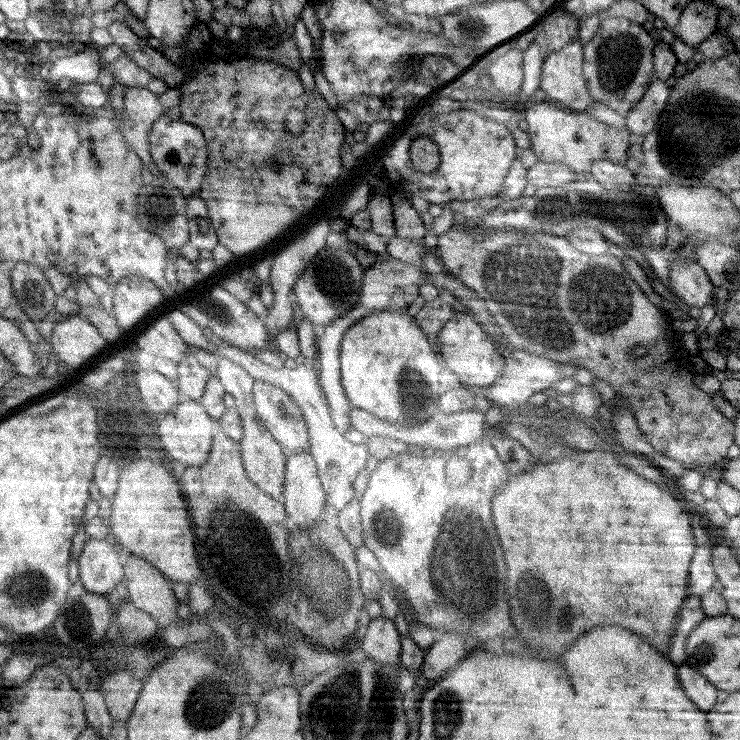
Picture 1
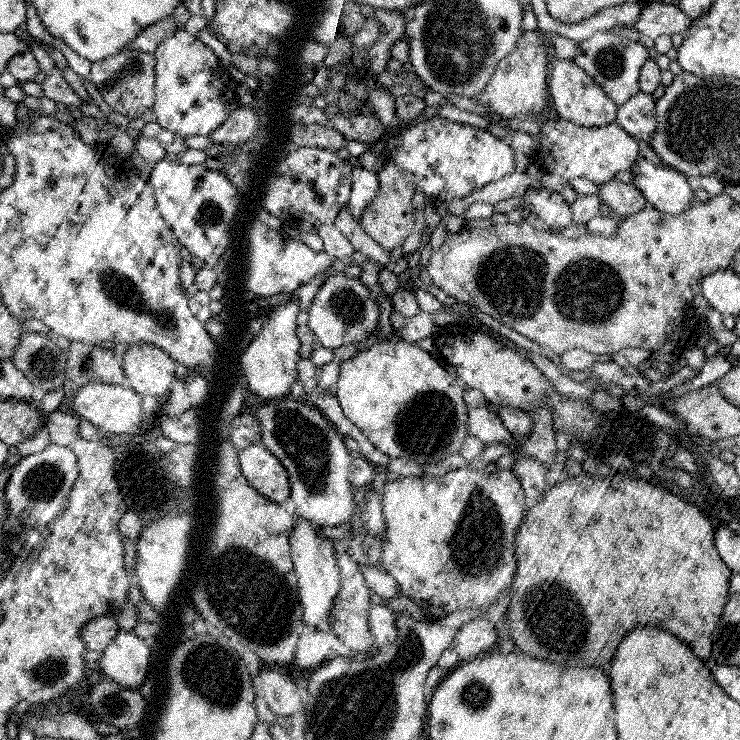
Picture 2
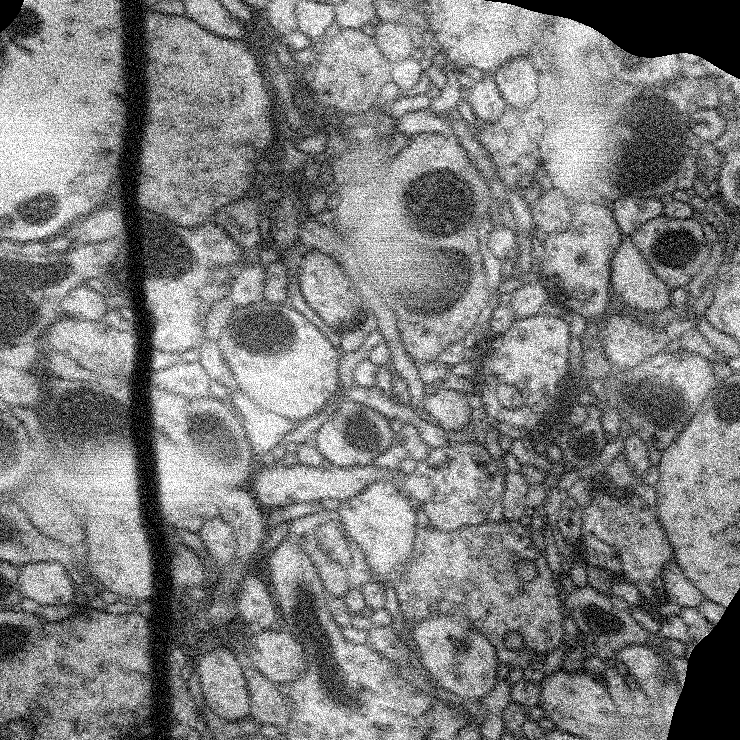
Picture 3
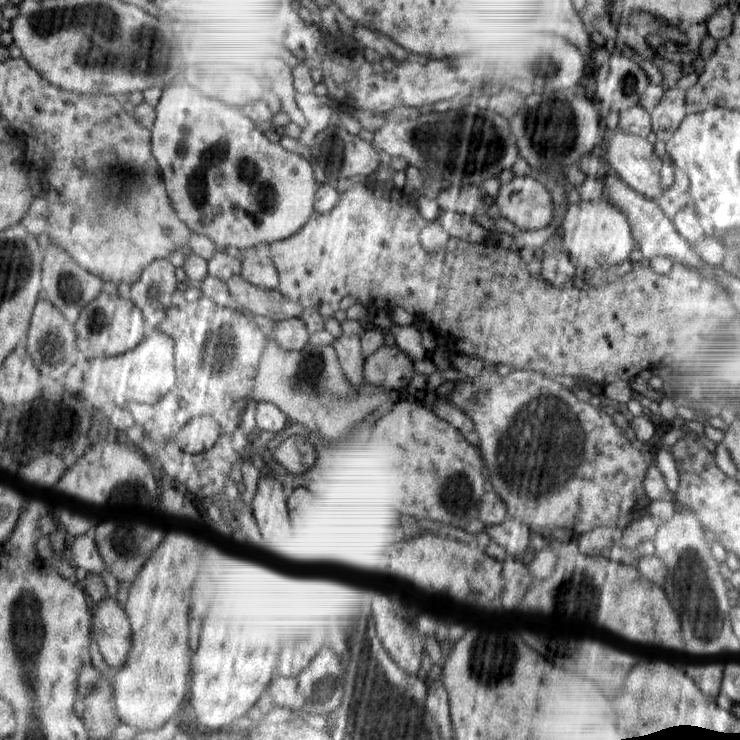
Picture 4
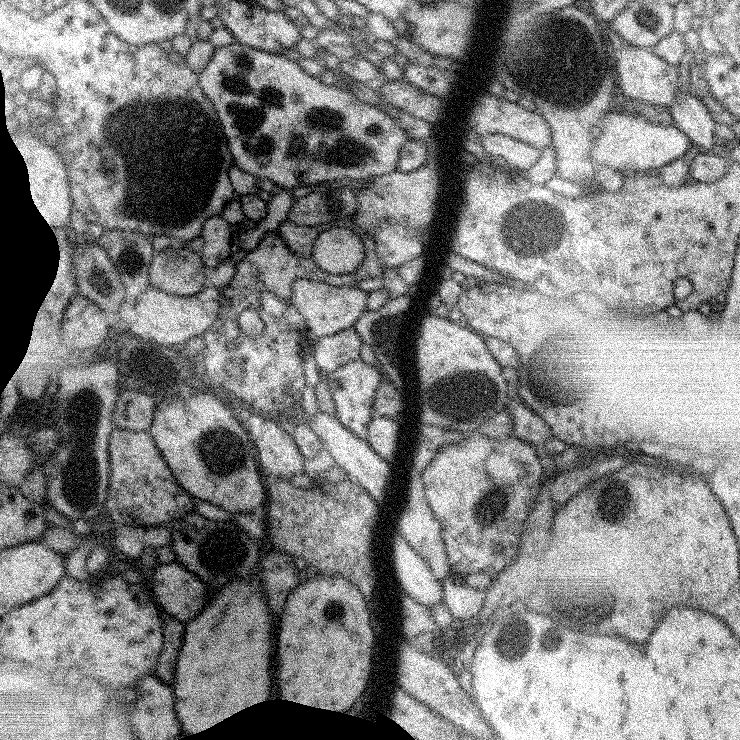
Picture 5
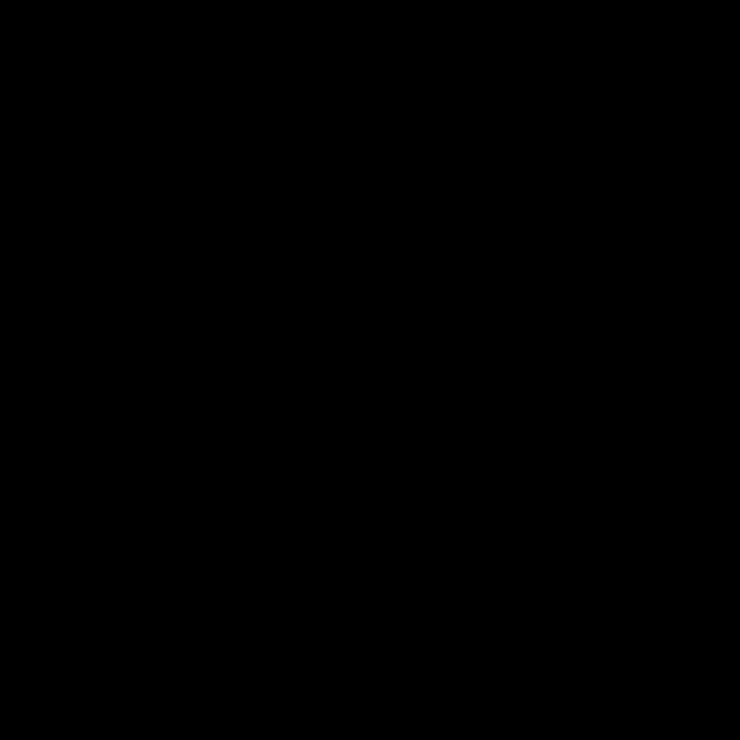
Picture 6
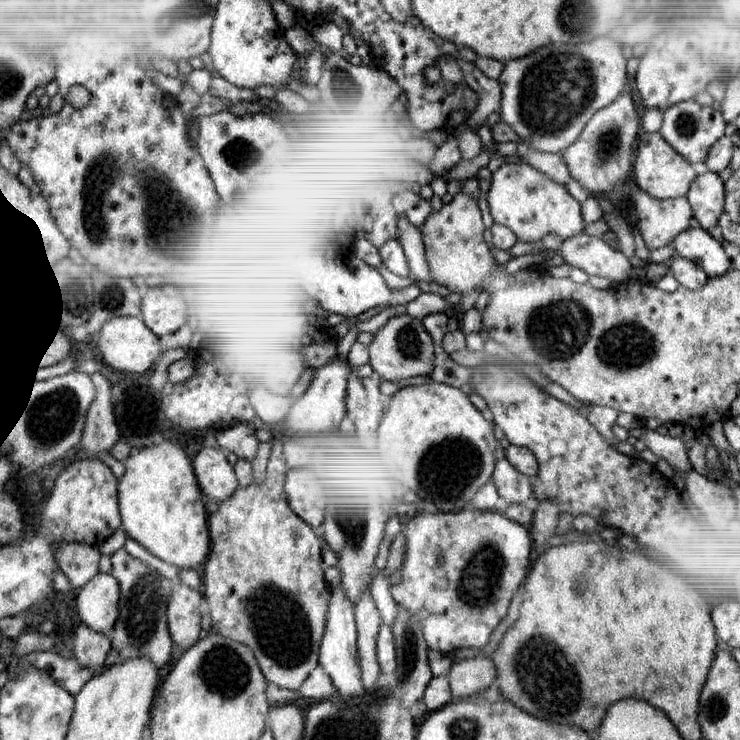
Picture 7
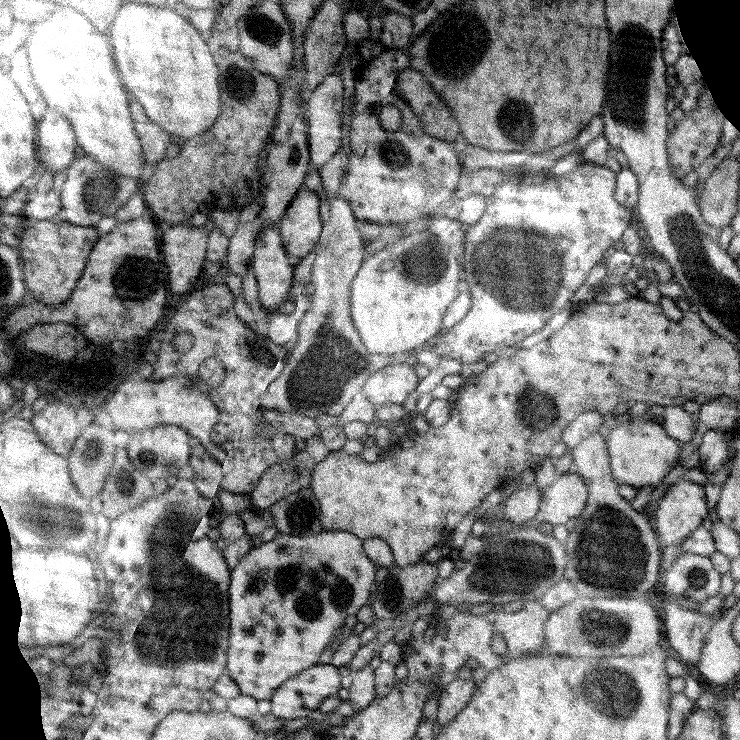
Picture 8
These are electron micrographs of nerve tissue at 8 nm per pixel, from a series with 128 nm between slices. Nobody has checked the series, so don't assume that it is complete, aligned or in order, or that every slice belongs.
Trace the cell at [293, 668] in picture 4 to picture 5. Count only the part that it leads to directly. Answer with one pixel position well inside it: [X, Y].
[339, 530]

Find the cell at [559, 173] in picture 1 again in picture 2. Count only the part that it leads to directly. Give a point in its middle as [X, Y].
[512, 187]

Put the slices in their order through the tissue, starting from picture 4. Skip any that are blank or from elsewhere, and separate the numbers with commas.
4, 8, 5, 7, 2, 3, 1

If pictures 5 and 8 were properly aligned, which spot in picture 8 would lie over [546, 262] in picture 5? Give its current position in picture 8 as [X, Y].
[537, 372]

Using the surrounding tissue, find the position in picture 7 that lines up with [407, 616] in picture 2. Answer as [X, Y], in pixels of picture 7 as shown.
[407, 649]

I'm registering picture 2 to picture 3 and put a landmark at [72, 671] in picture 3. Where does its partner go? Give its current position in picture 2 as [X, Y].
[48, 594]

